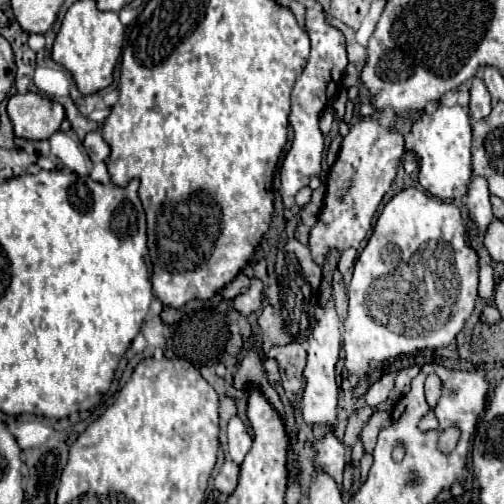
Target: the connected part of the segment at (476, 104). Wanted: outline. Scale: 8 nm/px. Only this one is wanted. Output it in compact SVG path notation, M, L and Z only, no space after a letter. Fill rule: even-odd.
M473 79L469 109L471 109L473 119L485 119L491 113L491 95L481 79Z

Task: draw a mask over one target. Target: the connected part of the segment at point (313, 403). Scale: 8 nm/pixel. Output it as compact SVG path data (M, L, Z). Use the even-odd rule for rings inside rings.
M327 307L325 315L312 327L307 339L307 360L305 366L305 391L301 399L303 419L309 425L331 425L337 411L337 383L335 383L335 363L341 351L341 321L335 313L335 307Z

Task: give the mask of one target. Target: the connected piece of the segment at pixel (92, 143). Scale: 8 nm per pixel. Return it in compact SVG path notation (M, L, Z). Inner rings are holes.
M93 131L93 133L87 133L87 137L83 139L83 147L85 147L85 153L89 155L89 159L93 163L97 161L107 161L109 157L109 145L103 141L101 133L99 131Z

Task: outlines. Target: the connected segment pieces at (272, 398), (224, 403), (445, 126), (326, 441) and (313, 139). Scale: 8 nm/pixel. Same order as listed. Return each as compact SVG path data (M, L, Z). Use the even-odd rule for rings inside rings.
M249 349L249 351L243 355L243 359L241 359L239 367L237 367L237 373L235 373L235 383L233 383L233 387L235 387L235 389L245 389L245 387L247 387L247 381L253 381L253 383L265 393L265 397L269 399L269 403L271 403L271 405L279 411L279 415L283 417L283 403L281 403L277 391L269 385L265 373L263 373L263 367L261 367L261 359L259 359L259 355L257 355L253 349Z
M223 397L221 399L221 405L219 405L219 417L221 417L221 441L225 445L225 433L227 433L227 423L229 419L235 415L235 401L229 399L229 397Z
M439 105L431 115L423 113L421 119L413 123L411 135L413 135L413 151L419 157L419 183L439 199L461 201L463 191L467 191L467 179L471 179L471 123L467 111L461 105L453 107Z
M333 433L325 435L321 441L315 443L317 449L317 469L327 471L339 485L343 481L343 467L345 467L345 447Z
M317 5L313 9L307 9L307 25L305 25L309 39L311 39L311 53L307 59L307 65L301 73L301 77L295 81L295 87L291 91L291 115L289 123L293 125L293 143L287 151L283 165L281 165L281 197L285 207L295 205L295 193L309 183L311 175L321 173L321 159L323 159L323 133L319 129L319 117L321 111L333 101L343 71L347 67L347 53L345 53L345 37L339 29L331 27L325 21L323 9Z

